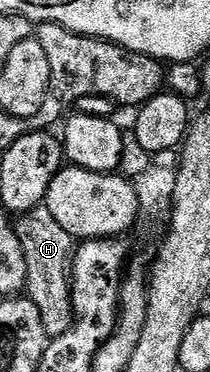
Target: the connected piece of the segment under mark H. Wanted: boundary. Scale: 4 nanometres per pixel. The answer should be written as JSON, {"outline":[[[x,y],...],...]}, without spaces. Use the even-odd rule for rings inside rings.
{"outline":[[[46,204],[22,214],[16,222],[16,233],[25,254],[25,293],[41,314],[41,323],[47,337],[60,337],[74,321],[70,284],[71,263],[77,248],[75,239],[69,235],[61,223],[47,213]]]}

